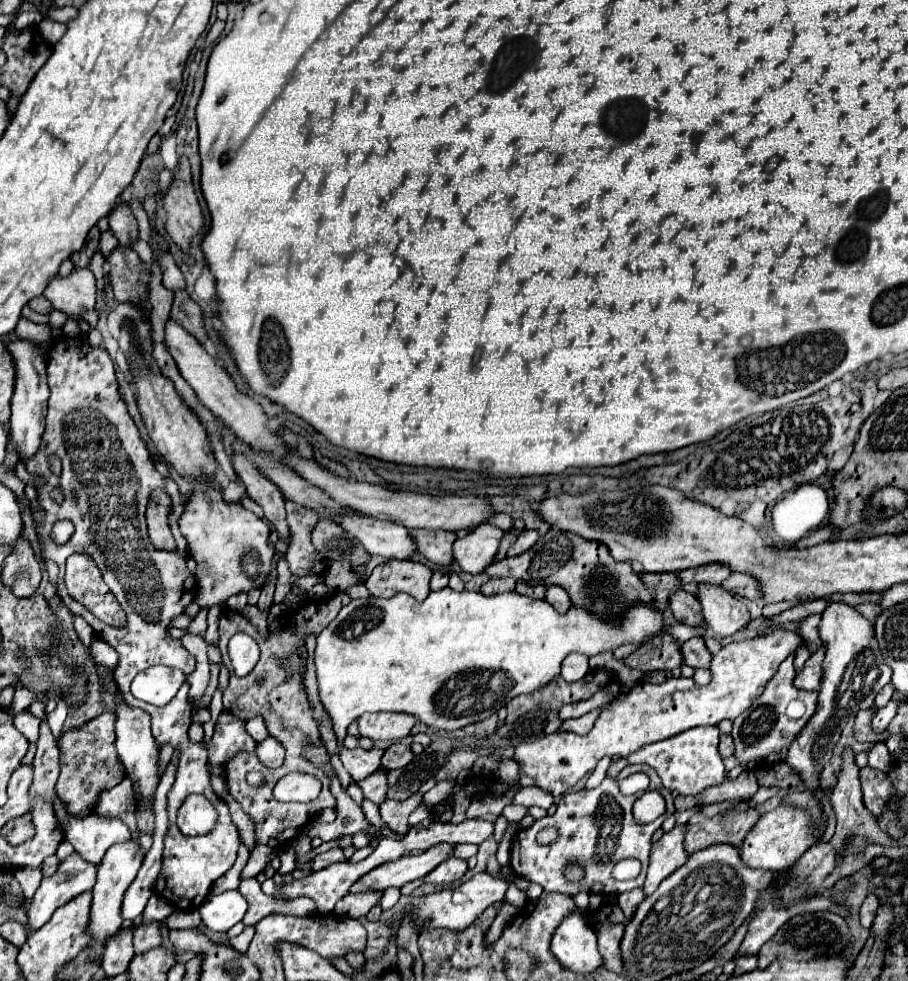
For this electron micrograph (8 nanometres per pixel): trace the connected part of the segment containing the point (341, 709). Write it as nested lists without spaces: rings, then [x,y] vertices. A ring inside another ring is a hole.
[[[442,588],[438,592],[430,592],[426,596],[426,600],[418,602],[416,598],[410,598],[410,594],[396,594],[394,598],[366,598],[366,600],[352,600],[348,606],[344,606],[340,610],[340,614],[318,634],[318,644],[316,644],[316,654],[314,654],[314,664],[316,664],[316,676],[318,676],[318,690],[320,690],[320,700],[330,716],[330,720],[334,722],[334,732],[336,736],[344,738],[346,736],[346,728],[352,720],[358,720],[360,714],[364,712],[406,712],[416,716],[420,722],[428,724],[430,728],[436,730],[458,730],[464,728],[468,724],[480,722],[490,718],[492,714],[496,714],[500,708],[504,708],[514,696],[518,694],[530,694],[542,686],[546,686],[548,682],[554,680],[554,676],[560,676],[560,666],[564,662],[564,658],[570,652],[580,652],[586,654],[588,658],[600,654],[600,652],[614,652],[618,646],[622,644],[636,644],[642,646],[646,642],[650,642],[650,638],[660,636],[664,630],[668,628],[668,624],[664,622],[664,612],[654,608],[654,604],[630,604],[626,608],[626,612],[622,612],[616,618],[598,618],[598,614],[590,614],[590,610],[586,608],[578,608],[578,606],[570,606],[568,612],[558,614],[558,610],[554,610],[554,606],[550,606],[546,600],[530,600],[528,596],[522,596],[518,592],[504,592],[504,594],[494,594],[494,596],[484,596],[482,592],[454,592],[452,588]]]

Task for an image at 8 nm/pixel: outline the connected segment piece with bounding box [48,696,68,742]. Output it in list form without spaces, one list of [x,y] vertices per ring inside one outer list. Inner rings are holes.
[[[58,696],[56,708],[48,714],[48,724],[50,724],[52,732],[54,732],[56,742],[58,742],[58,738],[60,738],[58,734],[62,734],[62,724],[64,724],[64,720],[66,720],[66,714],[68,714],[68,702],[66,702],[66,696]]]

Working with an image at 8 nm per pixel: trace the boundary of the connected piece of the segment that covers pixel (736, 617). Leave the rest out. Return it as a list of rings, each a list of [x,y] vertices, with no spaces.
[[[720,584],[698,586],[696,598],[702,606],[704,624],[718,636],[734,634],[742,630],[750,620],[750,612],[740,602],[740,598],[724,590]]]

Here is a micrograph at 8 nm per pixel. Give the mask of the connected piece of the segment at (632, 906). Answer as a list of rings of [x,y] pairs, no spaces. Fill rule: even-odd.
[[[634,888],[634,890],[628,890],[626,894],[620,894],[618,896],[618,904],[622,908],[622,912],[626,914],[626,918],[632,916],[632,912],[636,910],[636,906],[644,900],[644,890],[642,888]]]

